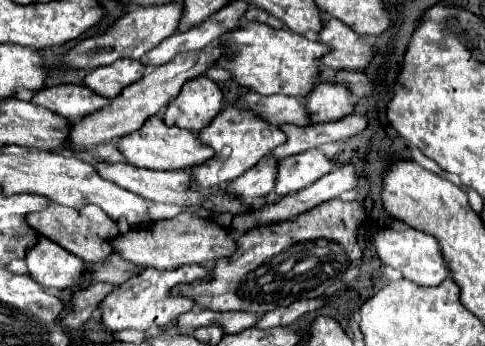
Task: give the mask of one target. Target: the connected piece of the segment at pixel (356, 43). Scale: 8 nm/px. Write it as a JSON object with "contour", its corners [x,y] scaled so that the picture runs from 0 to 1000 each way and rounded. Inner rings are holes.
{"contour":[[[668,52],[660,92],[652,98],[660,127],[672,127],[680,150],[660,168],[660,197],[755,197],[767,162],[767,133],[693,52]]]}

